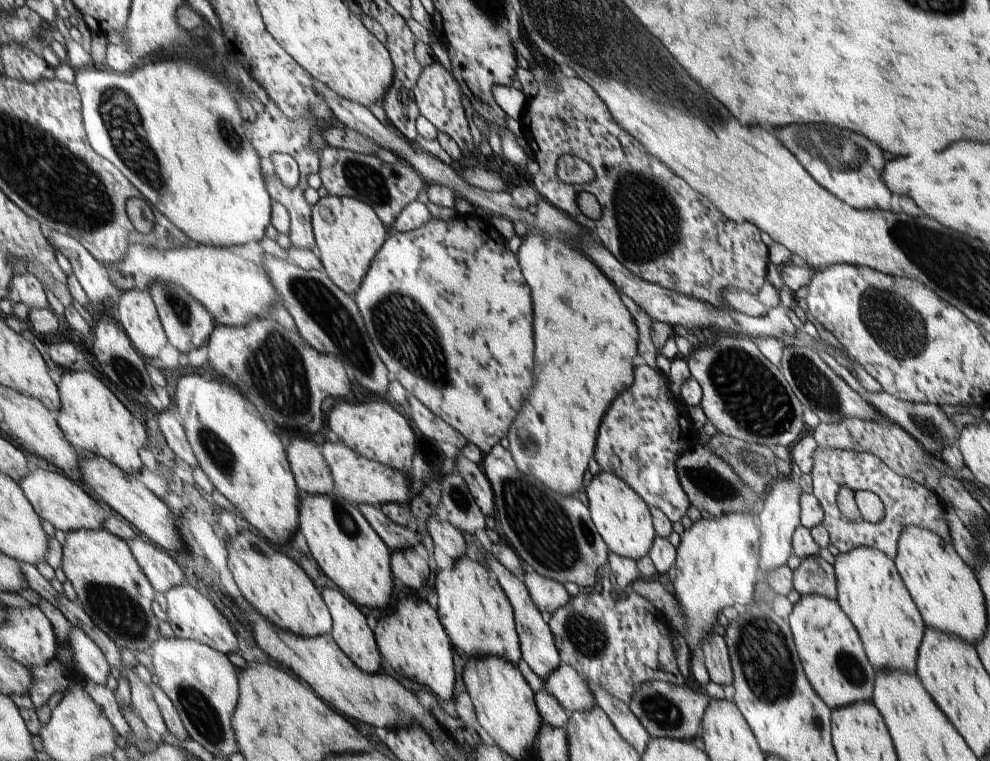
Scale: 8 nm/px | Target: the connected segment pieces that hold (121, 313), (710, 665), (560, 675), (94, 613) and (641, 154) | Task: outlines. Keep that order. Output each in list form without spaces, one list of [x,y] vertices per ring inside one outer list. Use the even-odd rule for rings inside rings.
[[[130,289],[116,295],[116,303],[118,304],[117,321],[122,323],[126,334],[133,339],[134,346],[138,346],[138,350],[141,350],[149,361],[157,359],[160,350],[168,344],[168,340],[152,295],[148,290]]]
[[[714,632],[706,633],[701,640],[700,653],[712,682],[723,687],[733,684],[733,670],[723,636]]]
[[[560,663],[549,674],[543,689],[550,693],[570,716],[573,712],[590,710],[595,705],[593,692],[589,684],[570,665]]]
[[[80,529],[70,531],[66,536],[63,547],[63,571],[66,578],[73,584],[78,602],[81,607],[90,615],[90,618],[97,624],[121,650],[150,652],[152,645],[160,640],[158,624],[160,620],[152,614],[152,600],[154,600],[154,587],[146,578],[137,558],[134,558],[128,542],[113,535],[106,529],[98,531]]]
[[[538,57],[535,63],[532,64],[531,72],[534,75],[534,78],[538,80],[538,93],[528,99],[524,112],[520,114],[519,123],[522,127],[523,137],[532,149],[535,160],[539,164],[539,171],[533,175],[533,181],[535,189],[541,194],[542,198],[550,201],[555,207],[558,207],[562,212],[572,217],[578,224],[580,224],[580,226],[582,226],[582,228],[586,229],[590,235],[604,245],[612,253],[612,256],[620,262],[620,264],[623,264],[628,268],[632,274],[643,278],[649,283],[654,283],[663,286],[664,288],[681,292],[686,296],[694,297],[698,300],[713,304],[715,307],[728,307],[723,301],[721,295],[722,289],[734,287],[756,295],[758,290],[762,288],[764,281],[767,280],[767,264],[769,263],[768,247],[764,244],[762,239],[760,239],[761,230],[755,224],[749,222],[737,223],[736,221],[726,218],[714,205],[708,202],[706,197],[702,196],[702,194],[697,190],[694,190],[686,181],[683,180],[683,178],[675,175],[674,171],[670,167],[664,165],[659,158],[648,153],[647,150],[643,148],[640,141],[636,141],[635,138],[627,132],[627,130],[624,130],[622,126],[619,125],[619,122],[612,116],[612,113],[609,112],[607,106],[603,103],[603,100],[595,93],[595,90],[587,82],[584,82],[578,75],[574,77],[564,75],[562,71],[560,71],[560,67],[558,68],[558,65],[554,65],[554,63],[550,62],[550,64],[553,65],[551,73],[555,76],[555,79],[559,84],[559,90],[556,93],[553,93],[545,84],[547,70],[545,67],[540,66],[540,63],[542,62],[538,62],[537,60]],[[566,110],[570,112],[570,116],[566,116],[566,120],[564,120],[564,118],[562,118],[562,114],[564,114]],[[566,153],[576,155],[588,162],[594,169],[595,178],[592,181],[583,184],[571,185],[563,183],[556,174],[556,161],[561,155]],[[620,168],[630,168],[630,174],[628,174],[628,172],[626,172],[626,174],[622,174],[622,170],[620,170]],[[584,190],[586,192],[590,192],[590,194],[594,194],[598,202],[601,204],[602,215],[599,220],[592,220],[586,217],[578,208],[577,198],[580,192],[584,192]]]

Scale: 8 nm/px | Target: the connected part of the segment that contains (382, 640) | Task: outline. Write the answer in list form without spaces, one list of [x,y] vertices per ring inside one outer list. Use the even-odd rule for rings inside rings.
[[[414,592],[396,604],[394,612],[380,618],[374,628],[374,636],[383,656],[384,665],[392,668],[396,676],[406,676],[418,684],[430,688],[438,699],[450,700],[454,690],[454,646],[448,638],[438,613],[426,602],[422,594]]]

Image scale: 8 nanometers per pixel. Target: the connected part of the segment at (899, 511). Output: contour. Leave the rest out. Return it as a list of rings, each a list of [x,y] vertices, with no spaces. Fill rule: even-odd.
[[[817,446],[813,456],[811,477],[813,495],[824,511],[822,524],[826,527],[832,544],[840,553],[850,552],[859,546],[871,546],[880,549],[894,560],[898,555],[900,533],[912,525],[927,528],[951,542],[941,498],[921,484],[912,482],[908,477],[898,476],[875,454]],[[846,488],[852,492],[875,492],[883,502],[885,511],[882,520],[874,524],[868,521],[854,522],[846,518],[837,505],[838,494]]]

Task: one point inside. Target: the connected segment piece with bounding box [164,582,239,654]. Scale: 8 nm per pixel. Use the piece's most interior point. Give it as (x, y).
(192, 616)

